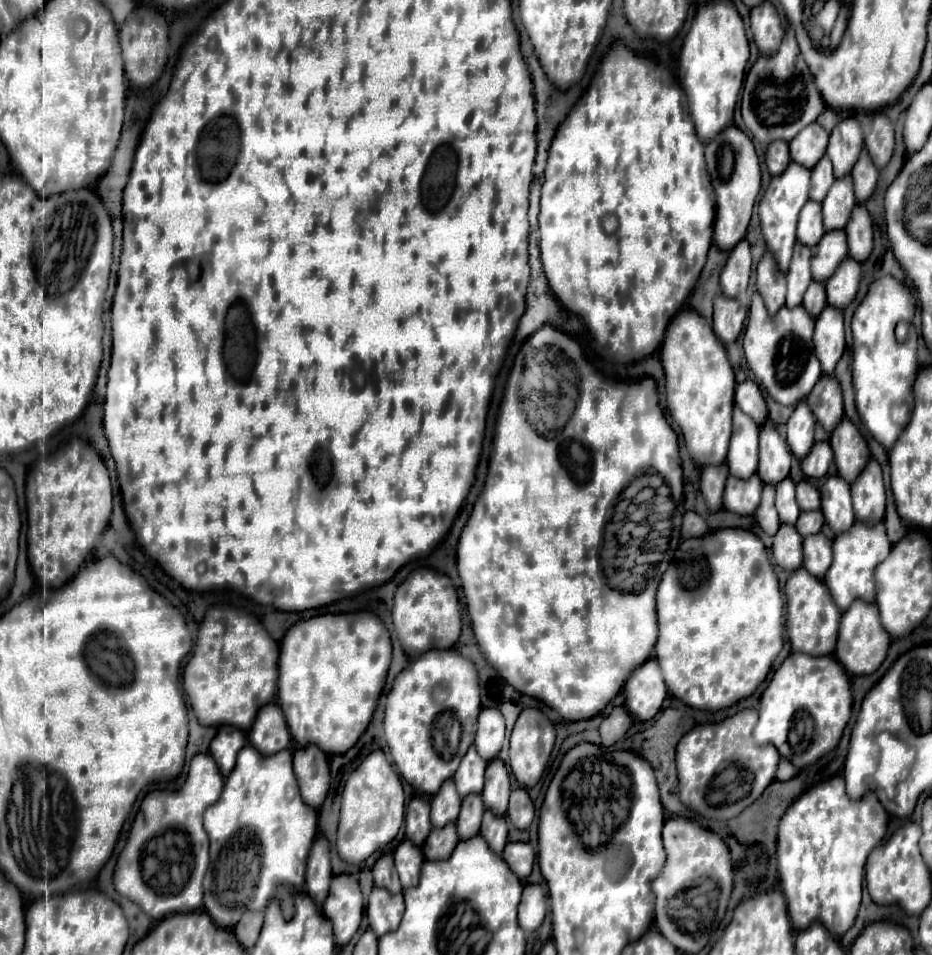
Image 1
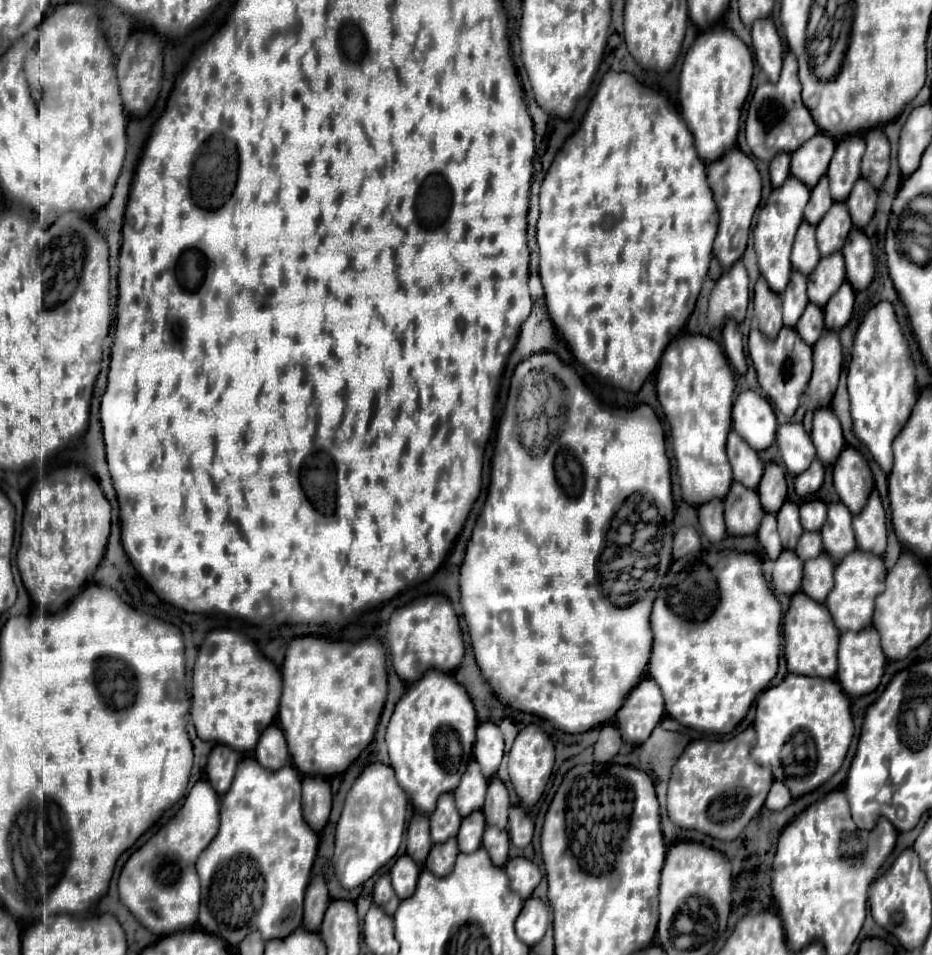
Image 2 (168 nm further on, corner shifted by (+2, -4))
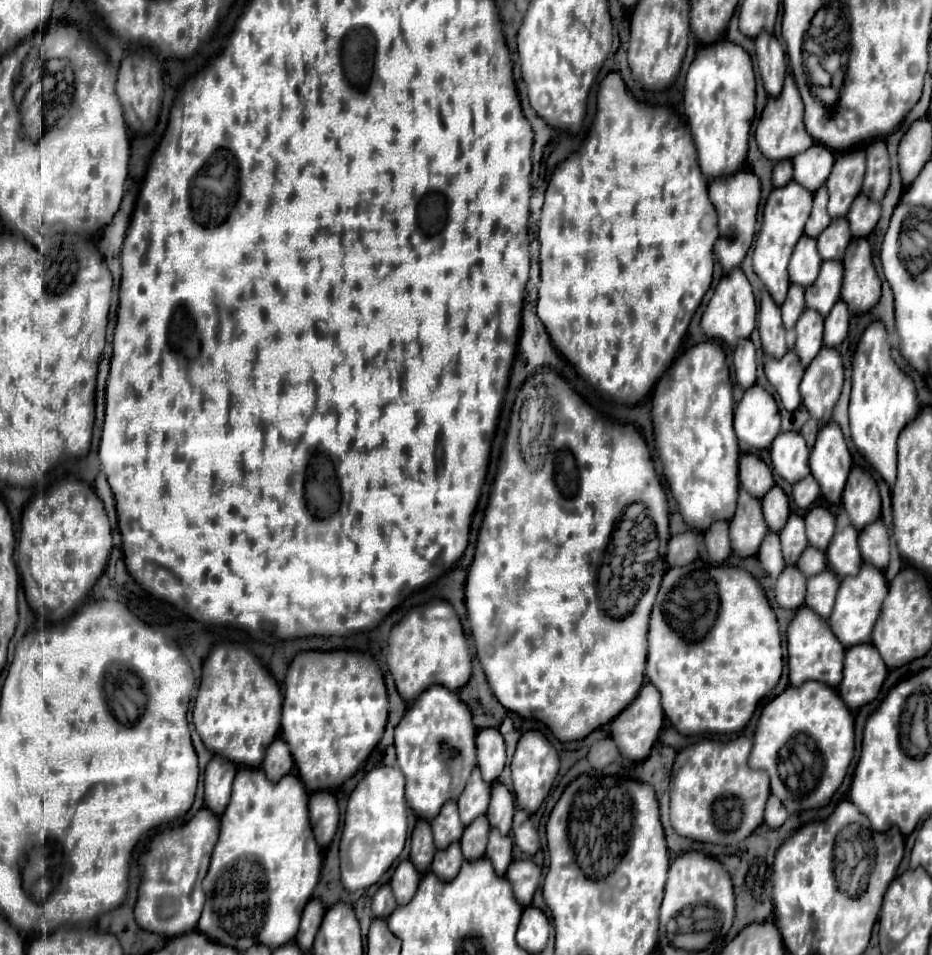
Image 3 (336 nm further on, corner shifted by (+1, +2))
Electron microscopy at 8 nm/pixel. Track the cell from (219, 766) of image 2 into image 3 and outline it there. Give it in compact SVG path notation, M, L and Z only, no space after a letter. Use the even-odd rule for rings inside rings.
M214 755L206 767L204 803L216 815L222 815L230 801L230 791L232 791L236 769L238 767L234 767L234 763L226 763L226 759L218 759L218 755Z

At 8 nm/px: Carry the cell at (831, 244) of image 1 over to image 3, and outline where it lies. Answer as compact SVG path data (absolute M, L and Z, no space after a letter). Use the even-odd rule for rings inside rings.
M824 261L818 279L810 287L806 287L806 307L826 317L830 313L830 307L834 307L834 303L840 299L840 289L842 289L842 263Z

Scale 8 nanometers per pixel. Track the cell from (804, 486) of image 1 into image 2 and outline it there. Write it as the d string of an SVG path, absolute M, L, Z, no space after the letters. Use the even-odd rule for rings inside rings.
M819 499L801 505L801 525L805 531L821 531L827 519L827 505Z

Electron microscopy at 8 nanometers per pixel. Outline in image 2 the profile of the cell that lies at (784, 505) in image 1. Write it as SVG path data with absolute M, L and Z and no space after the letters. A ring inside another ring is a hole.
M785 501L781 511L777 513L777 523L779 523L779 537L783 547L795 551L797 541L803 535L801 521L799 521L799 507L791 501Z

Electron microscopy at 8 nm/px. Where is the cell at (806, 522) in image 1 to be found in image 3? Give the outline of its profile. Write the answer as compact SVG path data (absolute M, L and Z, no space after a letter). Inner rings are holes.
M808 545L806 551L798 559L798 569L804 575L808 575L808 577L820 573L822 569L826 569L826 555L824 555L824 551L814 551L814 547Z

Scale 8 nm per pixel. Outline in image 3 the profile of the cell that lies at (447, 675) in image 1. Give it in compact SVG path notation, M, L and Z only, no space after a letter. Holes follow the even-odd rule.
M432 685L422 691L404 711L394 729L394 747L398 767L406 777L406 801L418 817L430 821L446 801L458 799L476 765L474 739L476 727L470 707L460 701L458 693L442 685Z

